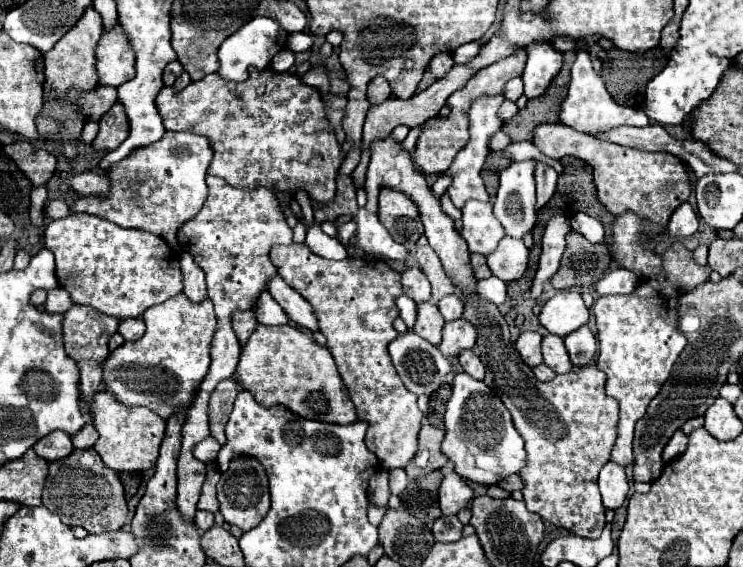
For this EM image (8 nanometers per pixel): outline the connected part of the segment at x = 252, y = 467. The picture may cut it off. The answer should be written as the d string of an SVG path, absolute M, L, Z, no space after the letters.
M244 454L232 458L230 468L222 472L222 478L218 482L218 502L224 520L232 526L238 526L242 532L248 532L260 524L260 520L270 510L270 494L268 494L268 474L256 458Z

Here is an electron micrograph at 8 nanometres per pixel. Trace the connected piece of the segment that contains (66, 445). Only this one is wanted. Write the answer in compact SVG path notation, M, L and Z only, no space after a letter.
M62 430L50 432L50 434L44 436L42 440L38 440L36 446L34 446L34 452L36 452L38 456L42 456L46 462L66 458L72 450L74 450L72 440L70 440L70 436L68 436L66 432L62 432Z

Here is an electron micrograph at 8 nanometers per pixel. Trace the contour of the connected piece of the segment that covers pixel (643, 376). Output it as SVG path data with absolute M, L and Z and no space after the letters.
M674 242L662 254L662 266L656 276L642 278L632 294L602 296L594 304L600 346L596 368L608 378L606 394L620 404L618 438L612 450L612 460L620 466L632 464L634 426L646 414L650 400L660 392L674 362L688 344L686 336L678 330L678 300L708 280L710 268L700 266L682 242Z

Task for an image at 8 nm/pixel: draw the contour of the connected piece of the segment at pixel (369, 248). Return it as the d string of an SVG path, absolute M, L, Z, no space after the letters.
M358 208L352 220L356 222L356 242L352 244L354 248L360 248L374 258L406 262L408 258L406 246L394 242L392 236L386 234L388 230L382 226L378 214L368 212L366 208Z

